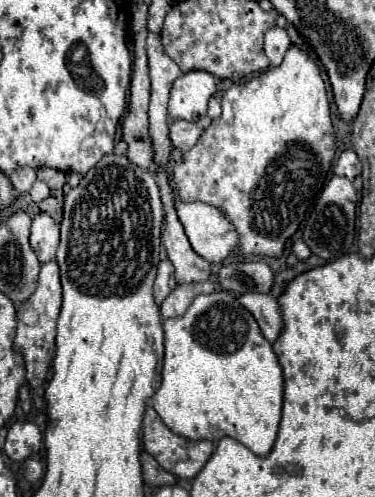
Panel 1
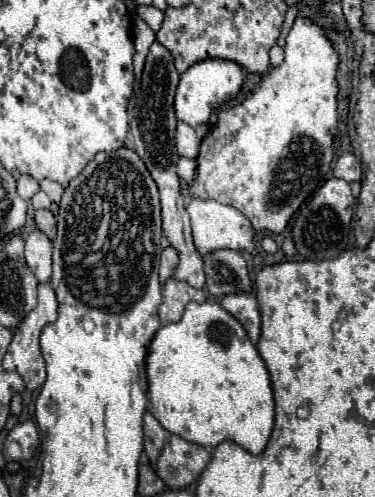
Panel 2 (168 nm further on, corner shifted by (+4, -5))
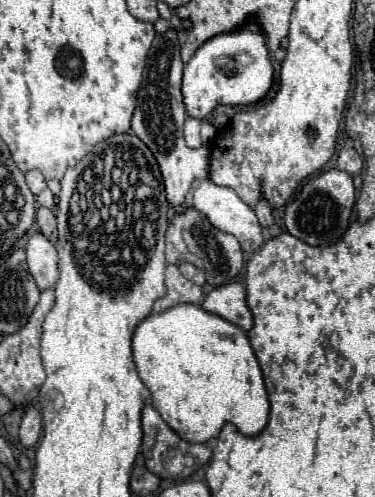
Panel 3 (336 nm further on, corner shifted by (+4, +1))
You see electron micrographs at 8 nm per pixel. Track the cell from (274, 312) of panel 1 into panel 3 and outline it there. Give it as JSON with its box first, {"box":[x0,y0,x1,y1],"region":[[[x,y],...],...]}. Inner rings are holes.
{"box":[203,283,253,331],"region":[[[227,283],[213,289],[203,301],[203,309],[225,317],[243,331],[249,331],[253,327],[253,315],[247,307],[247,293],[241,283]]]}

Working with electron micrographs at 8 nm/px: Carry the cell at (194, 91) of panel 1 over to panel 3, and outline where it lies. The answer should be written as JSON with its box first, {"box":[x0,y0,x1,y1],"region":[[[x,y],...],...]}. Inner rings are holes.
{"box":[183,21,273,119],"region":[[[255,21],[245,27],[215,35],[203,43],[183,69],[183,103],[193,119],[205,119],[219,103],[221,105],[249,105],[267,95],[273,83],[273,65],[265,47],[265,35]]]}

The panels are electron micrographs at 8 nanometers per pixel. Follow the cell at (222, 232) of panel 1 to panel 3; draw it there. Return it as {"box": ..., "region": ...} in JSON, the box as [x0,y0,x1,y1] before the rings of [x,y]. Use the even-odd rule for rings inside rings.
{"box":[193,179,263,253],"region":[[[209,179],[201,181],[199,187],[193,191],[193,207],[205,215],[205,219],[219,231],[223,233],[231,233],[233,237],[237,237],[237,241],[241,243],[241,249],[245,253],[253,253],[263,245],[263,231],[259,227],[259,221],[255,217],[255,211],[251,207],[247,207],[233,189],[229,187],[219,187],[213,185]]]}

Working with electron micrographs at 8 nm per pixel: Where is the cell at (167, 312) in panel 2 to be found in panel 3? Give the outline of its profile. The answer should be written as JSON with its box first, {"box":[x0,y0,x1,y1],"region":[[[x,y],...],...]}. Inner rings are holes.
{"box":[153,265,203,313],"region":[[[167,265],[165,287],[167,287],[167,295],[163,299],[155,301],[153,313],[163,313],[169,307],[179,305],[179,303],[195,303],[195,305],[203,303],[203,291],[201,291],[201,287],[195,285],[193,281],[185,279],[175,265]]]}

